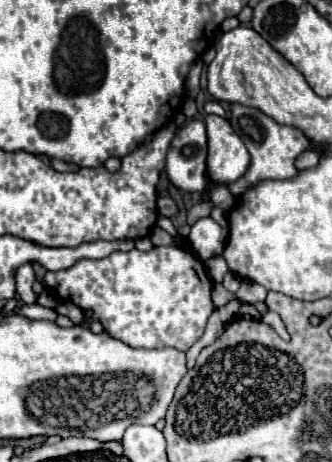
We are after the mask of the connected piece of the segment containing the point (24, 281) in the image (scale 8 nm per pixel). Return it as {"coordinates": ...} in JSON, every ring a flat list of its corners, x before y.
{"coordinates":[[24,264,16,270,16,290,18,290,18,298,24,304,36,304,36,294,32,292,32,284,34,284,34,270,30,264]]}

